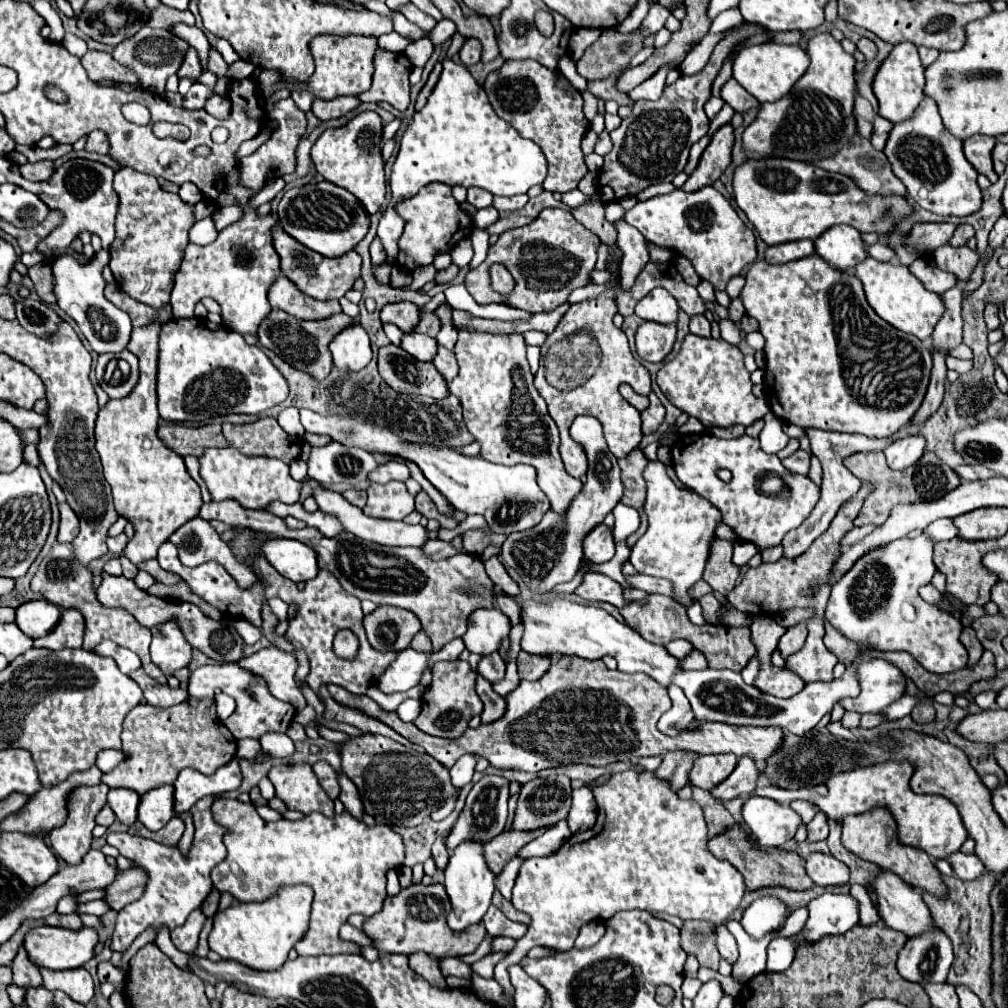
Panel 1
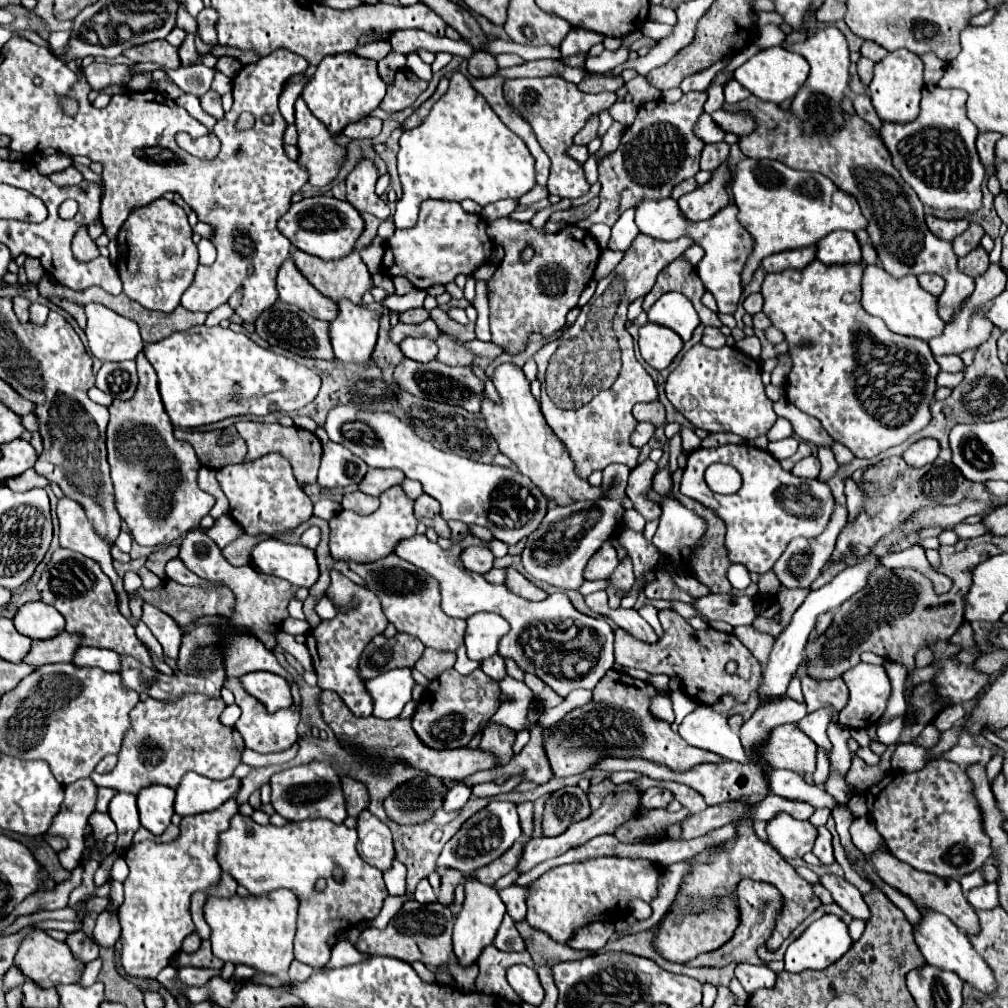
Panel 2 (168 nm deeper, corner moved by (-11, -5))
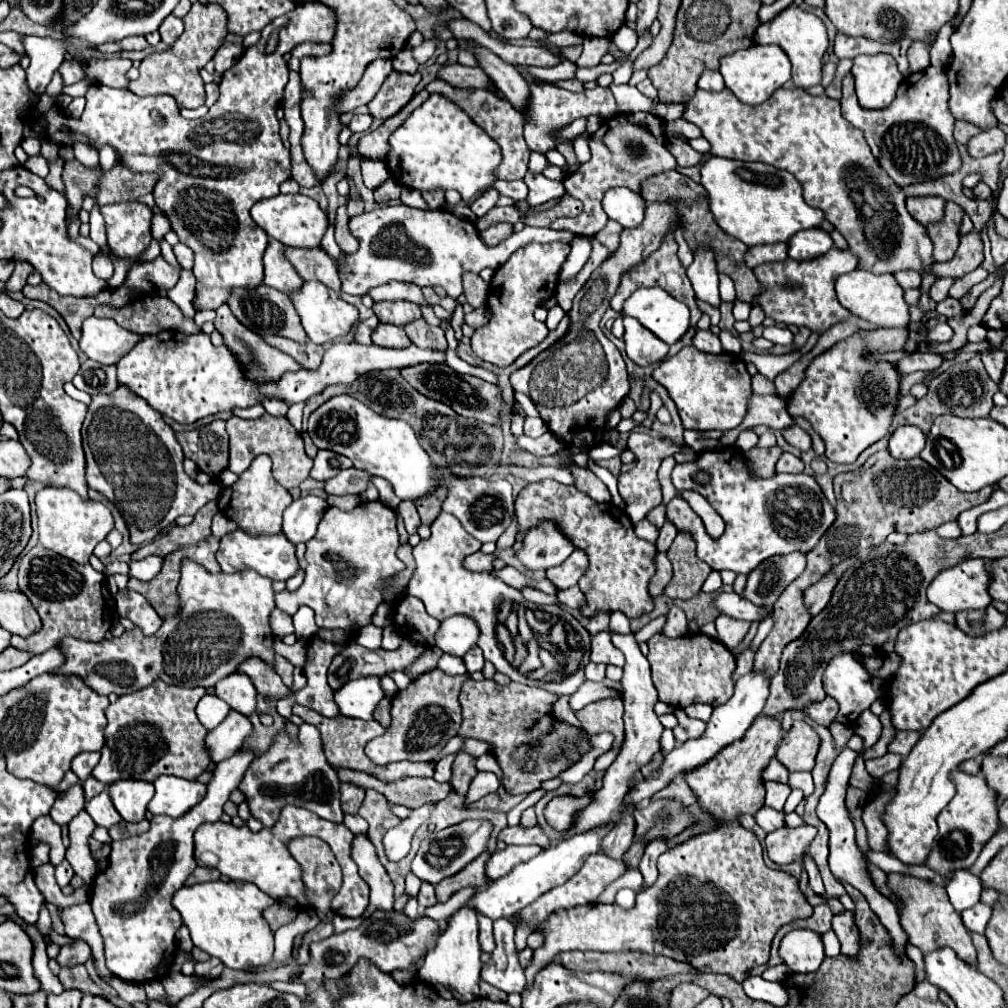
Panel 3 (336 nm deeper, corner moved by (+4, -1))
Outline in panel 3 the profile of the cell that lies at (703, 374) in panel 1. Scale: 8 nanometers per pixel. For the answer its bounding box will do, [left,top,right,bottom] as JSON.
[653,346,751,430]

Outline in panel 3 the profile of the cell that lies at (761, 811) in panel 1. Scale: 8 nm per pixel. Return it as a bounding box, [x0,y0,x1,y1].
[767,826,817,866]

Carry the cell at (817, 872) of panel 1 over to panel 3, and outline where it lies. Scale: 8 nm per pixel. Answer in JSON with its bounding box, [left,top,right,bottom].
[833,912,859,958]

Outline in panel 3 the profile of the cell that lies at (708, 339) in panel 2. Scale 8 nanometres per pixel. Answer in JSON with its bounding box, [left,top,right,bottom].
[693,330,723,354]

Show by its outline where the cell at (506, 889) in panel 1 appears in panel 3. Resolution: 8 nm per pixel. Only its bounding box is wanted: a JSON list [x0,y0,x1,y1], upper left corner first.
[481,918,527,994]

